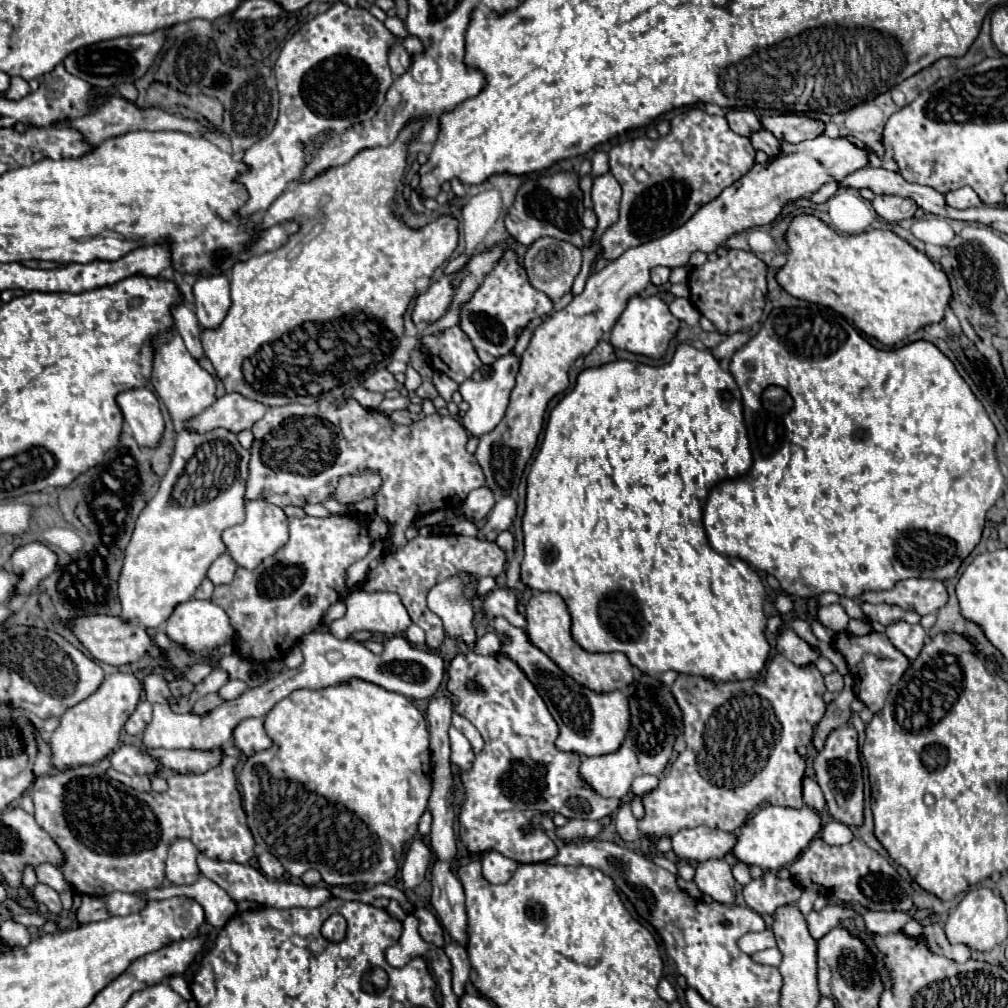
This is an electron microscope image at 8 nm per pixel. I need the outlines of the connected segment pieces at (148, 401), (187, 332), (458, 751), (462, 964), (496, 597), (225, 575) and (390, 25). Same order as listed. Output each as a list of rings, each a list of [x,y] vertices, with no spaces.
[[[148,387],[128,389],[116,397],[116,403],[124,415],[124,421],[130,425],[134,439],[144,447],[158,445],[164,431],[164,419],[154,391]]]
[[[176,303],[172,305],[170,309],[172,313],[172,319],[174,319],[174,329],[176,333],[184,339],[186,343],[186,349],[196,357],[200,359],[204,353],[202,353],[202,345],[200,345],[200,325],[198,325],[198,319],[196,319],[196,313],[192,309],[186,307],[186,303]]]
[[[450,727],[450,761],[454,765],[458,765],[460,769],[468,769],[472,759],[474,759],[474,753],[472,753],[472,745],[468,743],[468,739],[456,729],[456,727]]]
[[[452,943],[444,951],[446,951],[446,955],[450,959],[450,965],[452,965],[452,987],[454,987],[454,993],[460,997],[464,993],[464,983],[466,983],[468,973],[470,973],[470,961],[468,961],[466,949],[456,945],[456,943]]]
[[[496,587],[484,597],[484,617],[496,619],[504,617],[514,627],[526,627],[526,617],[516,609],[516,593],[512,589]]]
[[[222,553],[208,569],[208,579],[214,583],[214,585],[222,585],[222,583],[230,583],[232,577],[234,577],[234,571],[238,569],[236,561],[228,555],[228,553]]]
[[[388,17],[388,19],[384,21],[384,25],[386,25],[386,29],[392,31],[396,37],[400,37],[400,39],[406,39],[406,37],[408,37],[408,31],[406,31],[406,27],[402,25],[402,21],[400,21],[398,17]]]

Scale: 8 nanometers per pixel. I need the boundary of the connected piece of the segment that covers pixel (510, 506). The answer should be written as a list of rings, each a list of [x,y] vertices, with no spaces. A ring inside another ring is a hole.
[[[502,497],[490,511],[490,517],[484,523],[484,527],[478,529],[476,537],[480,541],[496,541],[496,537],[510,527],[514,515],[516,515],[516,501],[512,497]]]

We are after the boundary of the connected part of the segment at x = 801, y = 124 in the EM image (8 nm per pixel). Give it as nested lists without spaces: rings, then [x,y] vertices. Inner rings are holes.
[[[778,115],[778,117],[762,117],[762,127],[774,133],[780,141],[800,143],[806,139],[814,139],[824,133],[824,123],[804,117],[804,115]]]

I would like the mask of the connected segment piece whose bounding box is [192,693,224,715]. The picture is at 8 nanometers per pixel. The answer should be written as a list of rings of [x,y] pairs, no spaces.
[[[210,693],[210,695],[206,695],[206,697],[202,697],[202,699],[196,701],[192,713],[196,713],[196,715],[204,715],[204,713],[216,709],[216,705],[220,705],[220,703],[224,703],[224,699],[222,699],[218,693]]]

